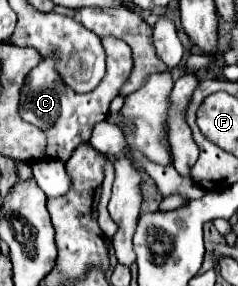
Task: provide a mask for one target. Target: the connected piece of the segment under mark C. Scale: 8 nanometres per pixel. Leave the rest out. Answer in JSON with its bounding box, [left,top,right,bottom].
[19,37,133,161]

